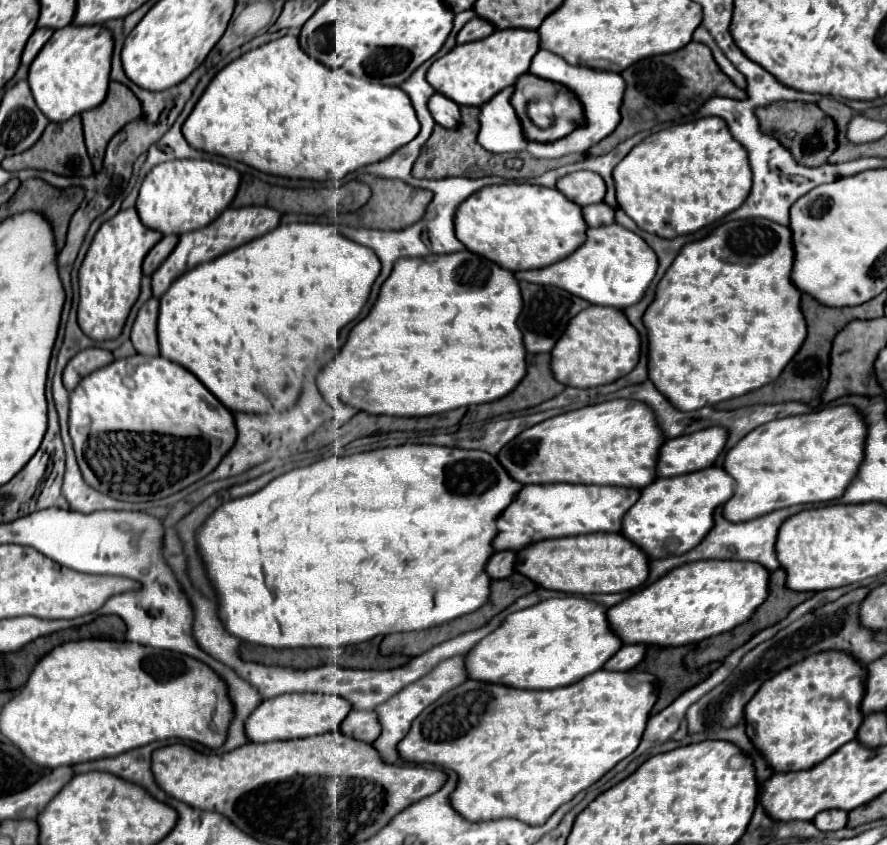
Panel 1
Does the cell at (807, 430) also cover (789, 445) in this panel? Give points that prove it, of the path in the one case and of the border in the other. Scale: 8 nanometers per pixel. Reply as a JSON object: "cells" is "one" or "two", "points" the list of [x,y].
{"cells":"one","points":[[796,436]]}

